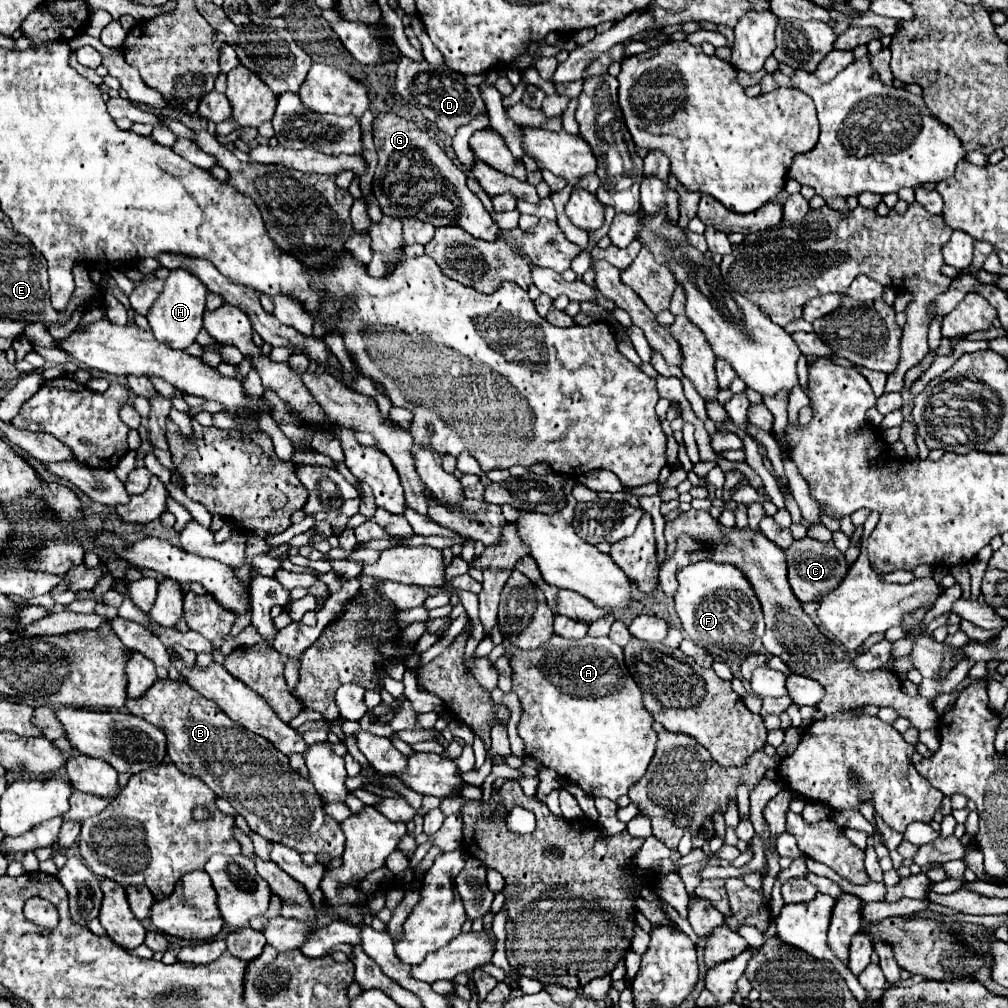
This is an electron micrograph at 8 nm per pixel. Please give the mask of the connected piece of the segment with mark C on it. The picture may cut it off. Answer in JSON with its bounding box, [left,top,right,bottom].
[786,536,850,602]

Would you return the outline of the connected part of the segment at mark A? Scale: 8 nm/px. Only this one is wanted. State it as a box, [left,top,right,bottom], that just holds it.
[510,636,656,800]

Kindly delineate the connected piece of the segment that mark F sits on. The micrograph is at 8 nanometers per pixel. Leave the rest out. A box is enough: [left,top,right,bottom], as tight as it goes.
[674,560,764,660]

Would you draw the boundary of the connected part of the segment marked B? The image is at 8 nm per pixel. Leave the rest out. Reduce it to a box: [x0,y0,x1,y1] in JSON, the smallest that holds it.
[124,678,344,856]

